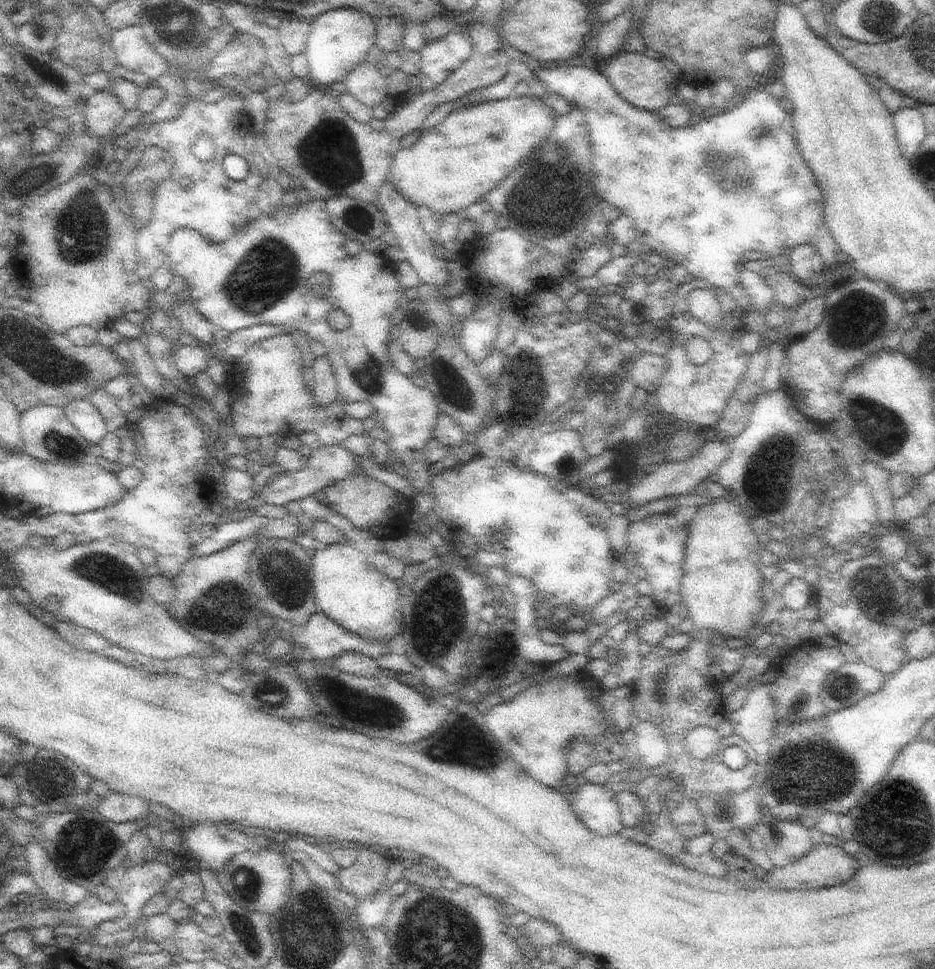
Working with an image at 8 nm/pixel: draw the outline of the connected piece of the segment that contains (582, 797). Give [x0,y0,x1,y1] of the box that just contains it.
[572,783,622,836]

